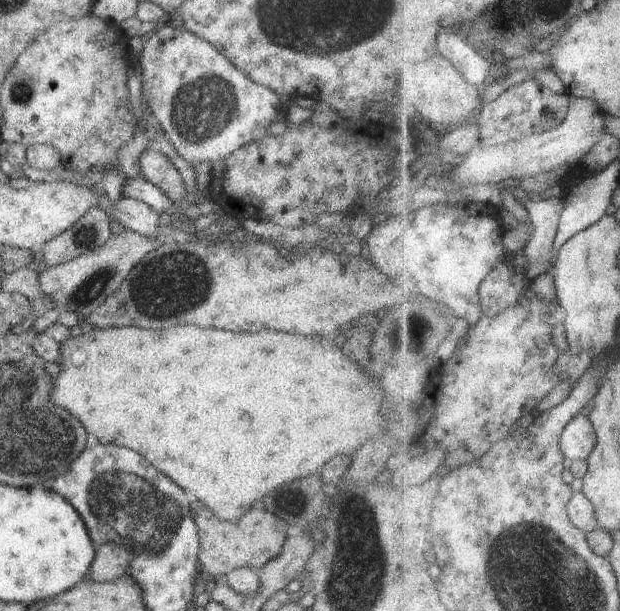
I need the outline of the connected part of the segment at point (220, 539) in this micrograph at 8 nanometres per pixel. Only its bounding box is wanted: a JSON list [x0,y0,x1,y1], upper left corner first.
[190,501,292,580]

